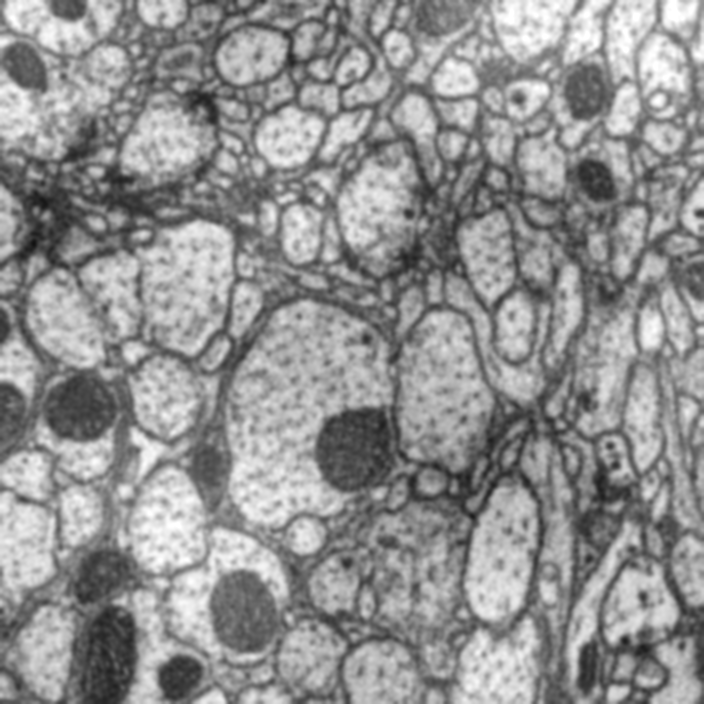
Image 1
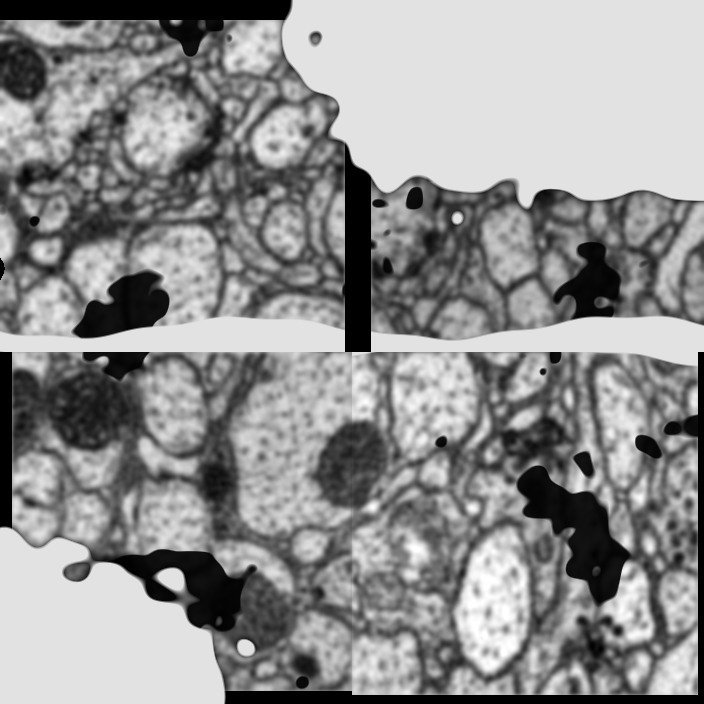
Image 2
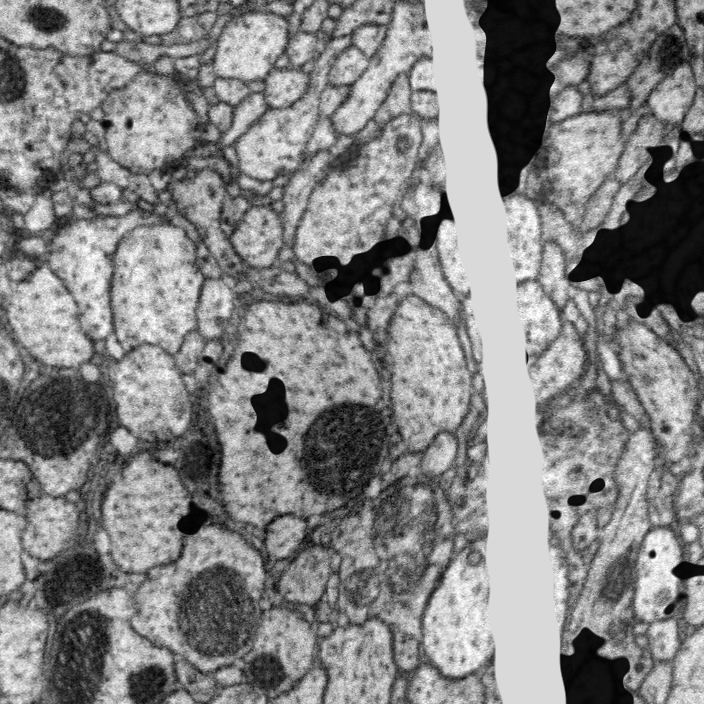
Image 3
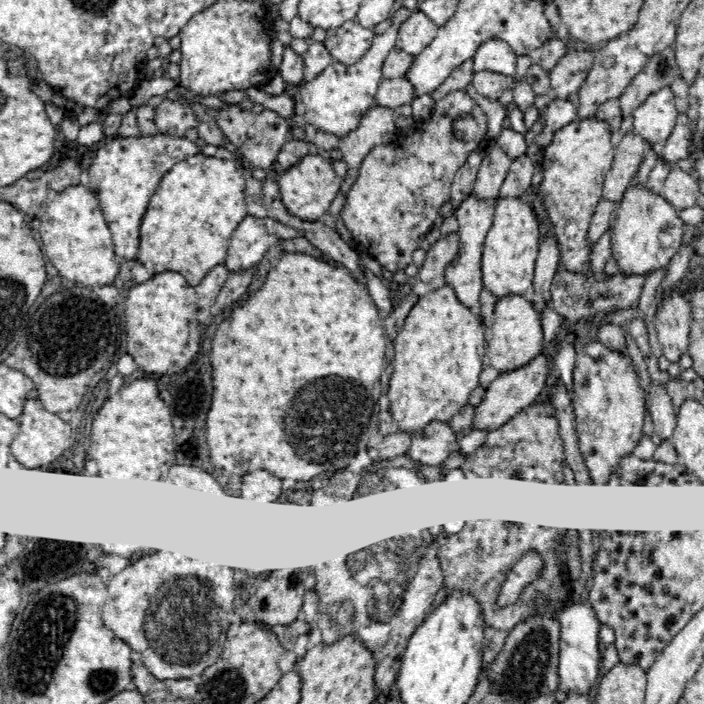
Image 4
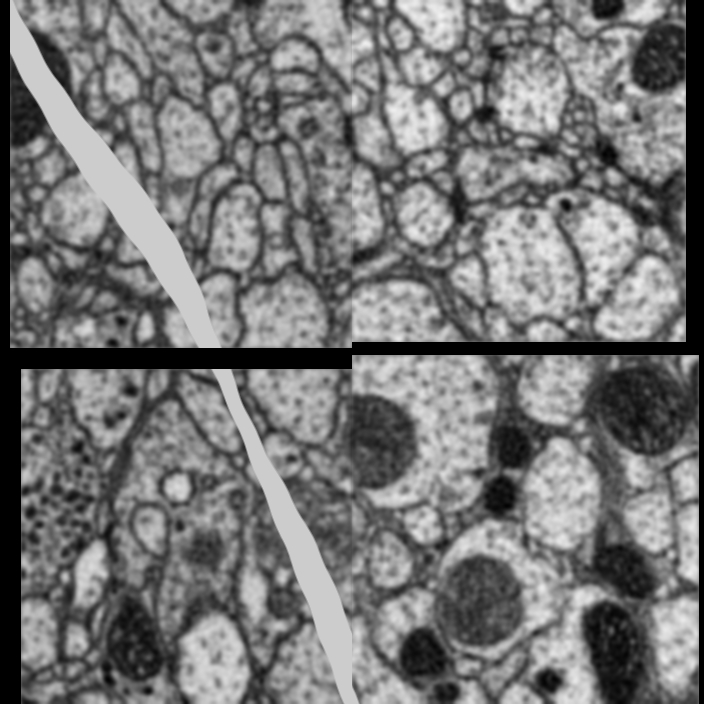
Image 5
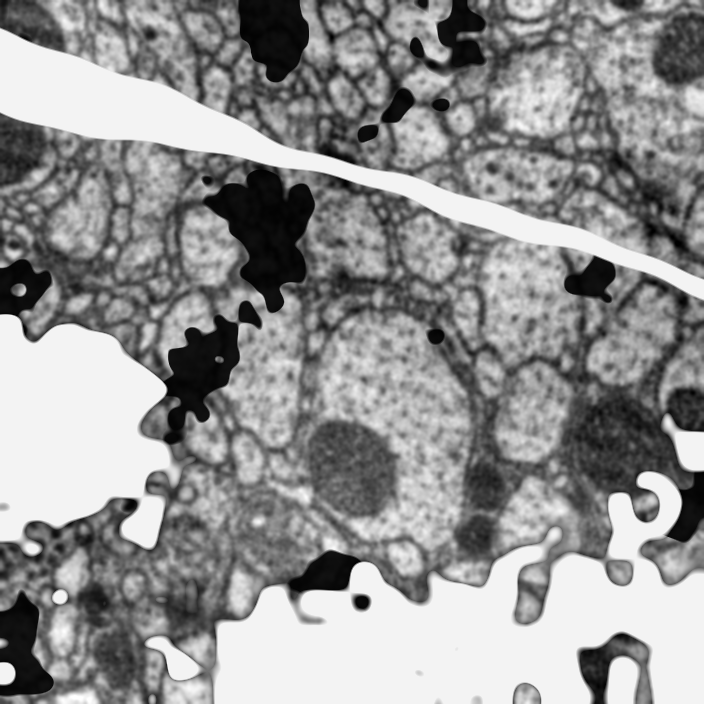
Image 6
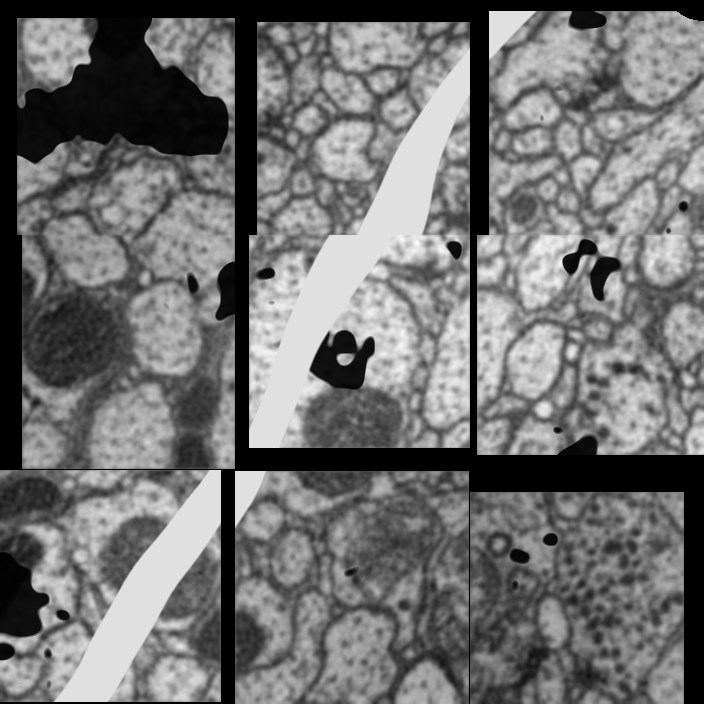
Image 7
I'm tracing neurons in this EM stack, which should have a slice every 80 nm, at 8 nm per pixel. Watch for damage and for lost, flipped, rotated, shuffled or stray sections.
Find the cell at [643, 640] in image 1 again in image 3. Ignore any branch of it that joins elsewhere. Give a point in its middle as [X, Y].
[656, 594]

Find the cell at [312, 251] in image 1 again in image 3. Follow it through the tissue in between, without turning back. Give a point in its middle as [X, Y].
[257, 239]

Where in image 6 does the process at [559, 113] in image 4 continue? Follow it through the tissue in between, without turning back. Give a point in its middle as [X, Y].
[216, 87]

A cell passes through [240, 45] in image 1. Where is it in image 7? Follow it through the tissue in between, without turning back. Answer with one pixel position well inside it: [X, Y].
[383, 31]

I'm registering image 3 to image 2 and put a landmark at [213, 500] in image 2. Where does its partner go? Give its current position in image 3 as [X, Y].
[193, 484]

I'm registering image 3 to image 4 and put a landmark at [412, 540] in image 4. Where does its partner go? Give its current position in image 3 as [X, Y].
[428, 507]

